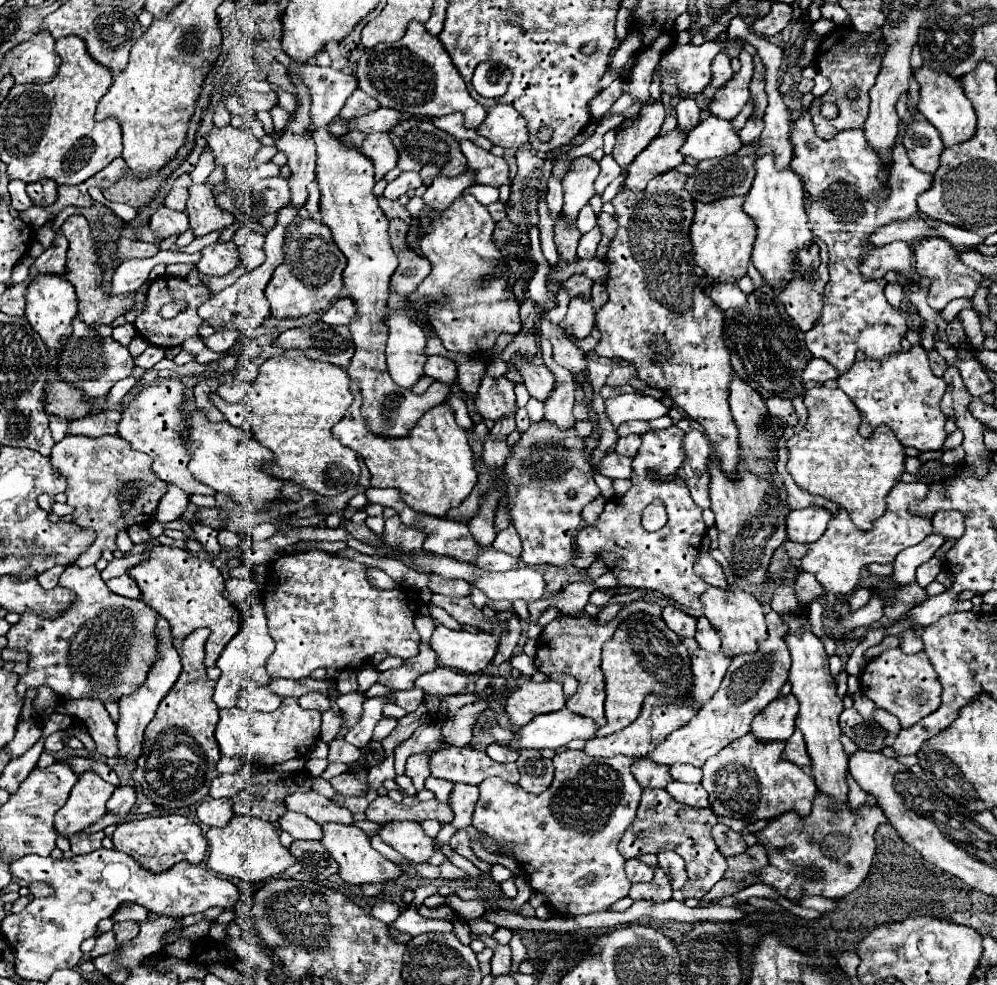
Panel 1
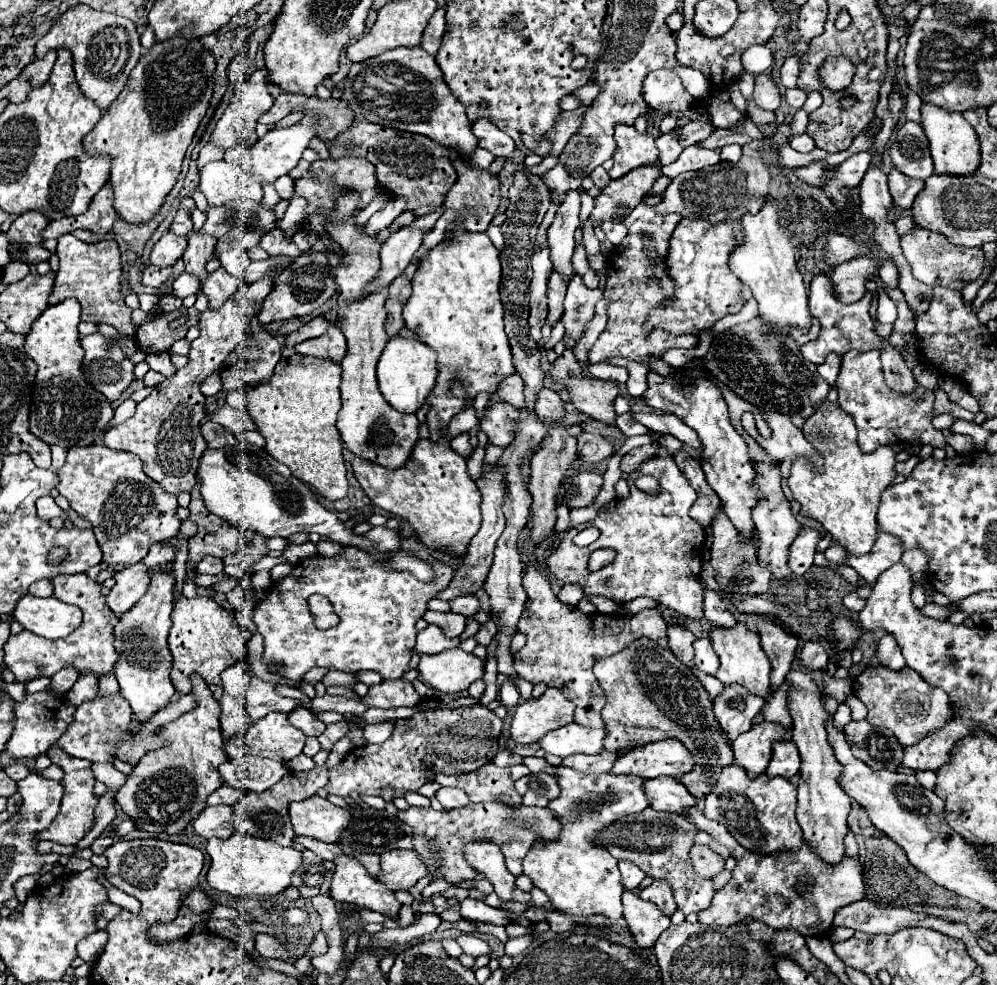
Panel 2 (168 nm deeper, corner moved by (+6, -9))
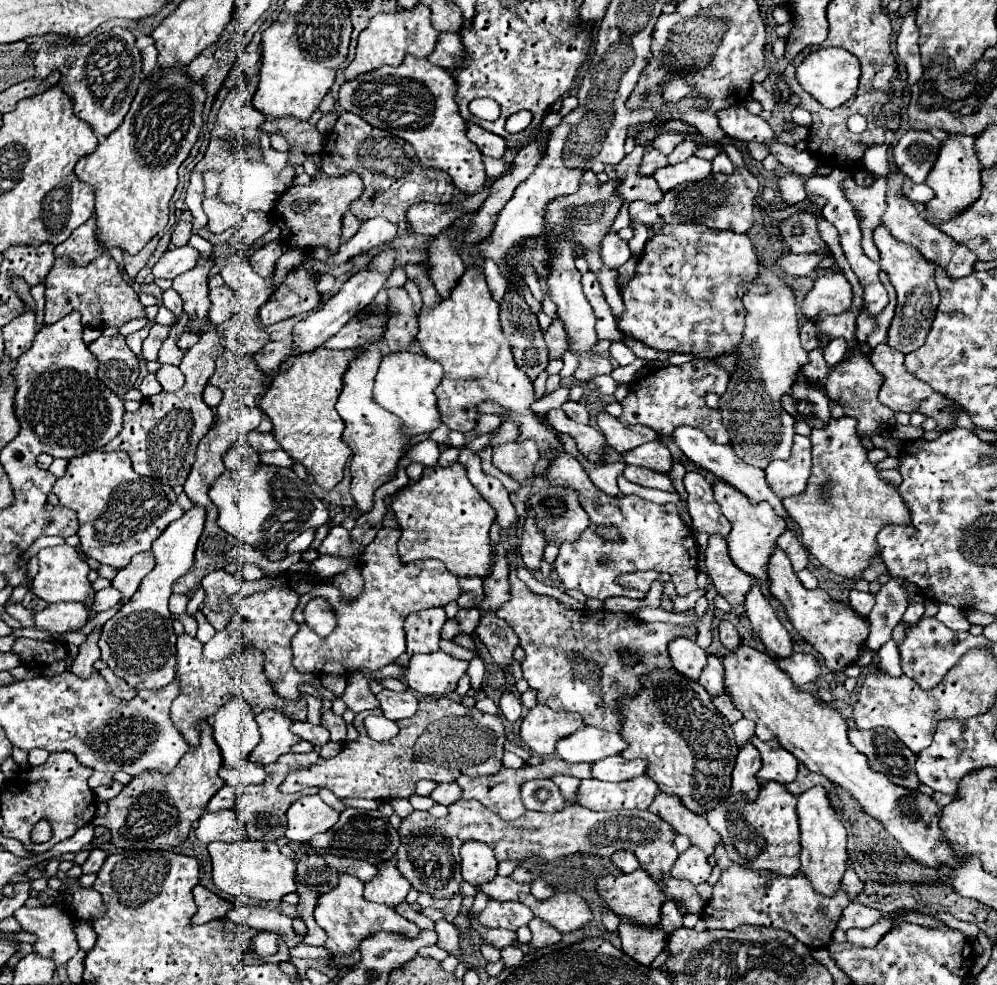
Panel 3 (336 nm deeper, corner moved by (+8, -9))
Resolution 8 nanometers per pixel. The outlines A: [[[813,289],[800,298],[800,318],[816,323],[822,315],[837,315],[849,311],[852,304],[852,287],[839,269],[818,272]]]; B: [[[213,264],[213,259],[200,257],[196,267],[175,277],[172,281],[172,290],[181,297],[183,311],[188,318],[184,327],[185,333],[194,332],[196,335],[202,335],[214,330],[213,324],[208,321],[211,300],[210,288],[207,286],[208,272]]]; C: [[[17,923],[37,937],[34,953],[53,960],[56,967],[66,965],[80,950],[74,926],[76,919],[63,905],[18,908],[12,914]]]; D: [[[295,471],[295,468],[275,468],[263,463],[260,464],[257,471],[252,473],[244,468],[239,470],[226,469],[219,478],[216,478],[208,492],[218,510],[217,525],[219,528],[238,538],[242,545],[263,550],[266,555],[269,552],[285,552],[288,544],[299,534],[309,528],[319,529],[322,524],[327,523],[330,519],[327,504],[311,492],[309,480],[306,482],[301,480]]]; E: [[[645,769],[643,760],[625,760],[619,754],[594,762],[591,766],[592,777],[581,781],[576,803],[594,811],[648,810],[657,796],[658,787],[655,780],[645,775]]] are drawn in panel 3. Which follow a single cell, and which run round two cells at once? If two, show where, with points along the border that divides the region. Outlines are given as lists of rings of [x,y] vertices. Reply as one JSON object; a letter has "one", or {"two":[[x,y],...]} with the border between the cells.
{"A":"one","B":"one","C":"one","D":"one","E":{"two":[[644,774],[642,773],[630,779],[616,782],[599,780],[592,777]]}}

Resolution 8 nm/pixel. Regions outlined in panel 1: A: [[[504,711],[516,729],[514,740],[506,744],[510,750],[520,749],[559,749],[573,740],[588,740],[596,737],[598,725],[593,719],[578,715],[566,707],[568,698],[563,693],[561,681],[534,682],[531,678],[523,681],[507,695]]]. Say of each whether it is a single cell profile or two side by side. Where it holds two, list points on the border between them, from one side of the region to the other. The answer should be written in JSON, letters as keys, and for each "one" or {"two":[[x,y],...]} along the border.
{"A":{"two":[[565,705],[559,710],[537,714],[527,723],[516,729]]}}

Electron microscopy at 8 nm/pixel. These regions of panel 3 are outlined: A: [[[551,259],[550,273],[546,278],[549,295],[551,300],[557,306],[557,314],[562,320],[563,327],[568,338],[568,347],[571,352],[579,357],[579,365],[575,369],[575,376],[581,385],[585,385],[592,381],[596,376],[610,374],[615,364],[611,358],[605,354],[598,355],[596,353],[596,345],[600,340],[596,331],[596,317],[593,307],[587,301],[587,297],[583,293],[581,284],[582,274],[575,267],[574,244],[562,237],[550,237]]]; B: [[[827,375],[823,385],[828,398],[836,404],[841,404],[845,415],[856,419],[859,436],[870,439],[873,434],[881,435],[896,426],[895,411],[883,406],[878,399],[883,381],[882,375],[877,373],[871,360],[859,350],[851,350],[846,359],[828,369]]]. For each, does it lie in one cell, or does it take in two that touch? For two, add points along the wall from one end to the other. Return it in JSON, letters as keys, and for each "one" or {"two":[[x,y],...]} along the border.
{"A":"one","B":"one"}

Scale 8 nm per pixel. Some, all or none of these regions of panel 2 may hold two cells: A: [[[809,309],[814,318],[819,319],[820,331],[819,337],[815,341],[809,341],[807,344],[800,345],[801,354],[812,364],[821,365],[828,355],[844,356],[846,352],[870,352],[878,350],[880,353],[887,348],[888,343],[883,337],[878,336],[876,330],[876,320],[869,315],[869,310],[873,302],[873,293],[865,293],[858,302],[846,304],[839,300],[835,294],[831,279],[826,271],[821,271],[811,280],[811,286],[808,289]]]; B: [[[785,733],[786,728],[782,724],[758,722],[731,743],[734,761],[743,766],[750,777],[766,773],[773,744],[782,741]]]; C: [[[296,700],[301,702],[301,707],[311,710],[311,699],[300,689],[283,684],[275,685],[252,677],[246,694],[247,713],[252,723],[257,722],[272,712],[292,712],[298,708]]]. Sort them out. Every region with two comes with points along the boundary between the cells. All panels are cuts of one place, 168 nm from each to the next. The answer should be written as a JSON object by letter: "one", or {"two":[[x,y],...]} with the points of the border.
{"A":"one","B":"one","C":{"two":[[276,685],[275,690],[280,695],[291,697],[295,700]]}}

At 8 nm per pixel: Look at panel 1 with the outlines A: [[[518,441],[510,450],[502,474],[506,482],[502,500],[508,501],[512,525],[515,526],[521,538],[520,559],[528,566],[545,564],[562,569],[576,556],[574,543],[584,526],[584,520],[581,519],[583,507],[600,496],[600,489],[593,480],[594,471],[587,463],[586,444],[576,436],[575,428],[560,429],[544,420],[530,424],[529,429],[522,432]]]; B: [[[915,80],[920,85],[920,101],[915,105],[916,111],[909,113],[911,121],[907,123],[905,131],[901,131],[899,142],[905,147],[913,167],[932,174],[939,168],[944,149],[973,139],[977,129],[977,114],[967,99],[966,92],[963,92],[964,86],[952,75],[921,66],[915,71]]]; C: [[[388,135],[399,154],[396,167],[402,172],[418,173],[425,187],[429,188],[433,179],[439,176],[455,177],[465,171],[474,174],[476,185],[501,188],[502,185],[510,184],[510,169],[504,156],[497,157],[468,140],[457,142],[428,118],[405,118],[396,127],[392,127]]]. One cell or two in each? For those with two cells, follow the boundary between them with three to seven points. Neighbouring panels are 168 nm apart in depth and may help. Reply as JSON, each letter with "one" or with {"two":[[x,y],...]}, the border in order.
{"A":"one","B":{"two":[[916,110],[939,133],[940,140],[946,147]]},"C":{"two":[[460,142],[459,148],[466,158],[466,170]]}}

